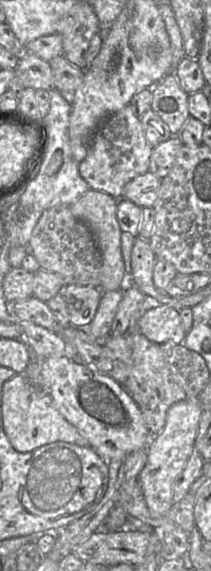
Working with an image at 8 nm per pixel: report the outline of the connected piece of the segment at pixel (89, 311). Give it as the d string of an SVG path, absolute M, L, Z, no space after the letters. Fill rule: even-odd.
M65 284L60 291L67 303L70 325L86 327L94 318L102 291L95 286Z

